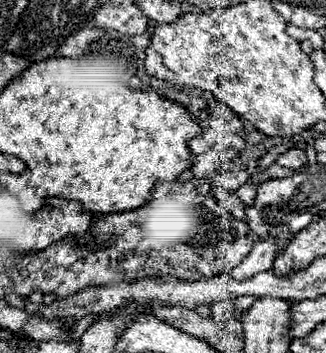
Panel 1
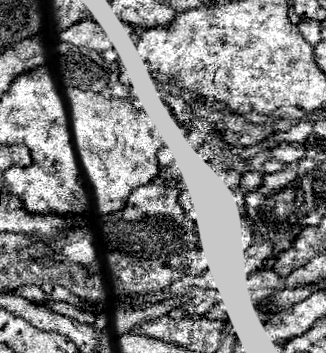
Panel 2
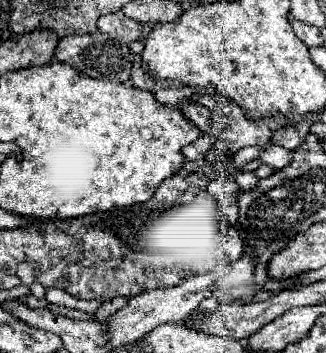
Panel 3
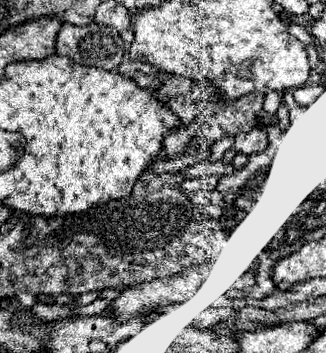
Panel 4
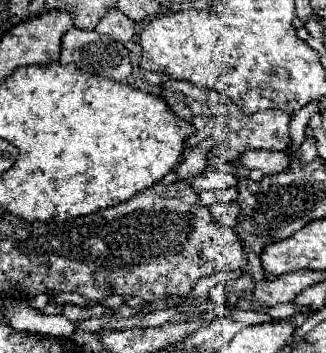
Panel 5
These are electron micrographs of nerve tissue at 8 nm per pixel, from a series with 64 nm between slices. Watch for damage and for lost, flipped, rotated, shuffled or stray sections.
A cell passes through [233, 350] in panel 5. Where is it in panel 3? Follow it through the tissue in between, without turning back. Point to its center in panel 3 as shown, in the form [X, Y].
[291, 327]

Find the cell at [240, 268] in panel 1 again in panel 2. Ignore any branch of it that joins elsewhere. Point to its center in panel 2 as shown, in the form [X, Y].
[251, 260]

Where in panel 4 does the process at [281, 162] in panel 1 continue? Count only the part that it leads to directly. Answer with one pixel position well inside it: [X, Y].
[247, 143]

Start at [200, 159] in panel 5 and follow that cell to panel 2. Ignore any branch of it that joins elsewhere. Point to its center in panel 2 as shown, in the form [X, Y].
[166, 157]

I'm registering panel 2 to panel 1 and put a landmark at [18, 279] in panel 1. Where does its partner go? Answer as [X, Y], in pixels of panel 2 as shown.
[28, 274]

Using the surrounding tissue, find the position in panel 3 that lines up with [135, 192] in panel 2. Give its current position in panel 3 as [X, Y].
[161, 183]

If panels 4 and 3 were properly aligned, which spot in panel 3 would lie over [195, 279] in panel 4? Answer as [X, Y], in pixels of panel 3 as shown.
[202, 288]

